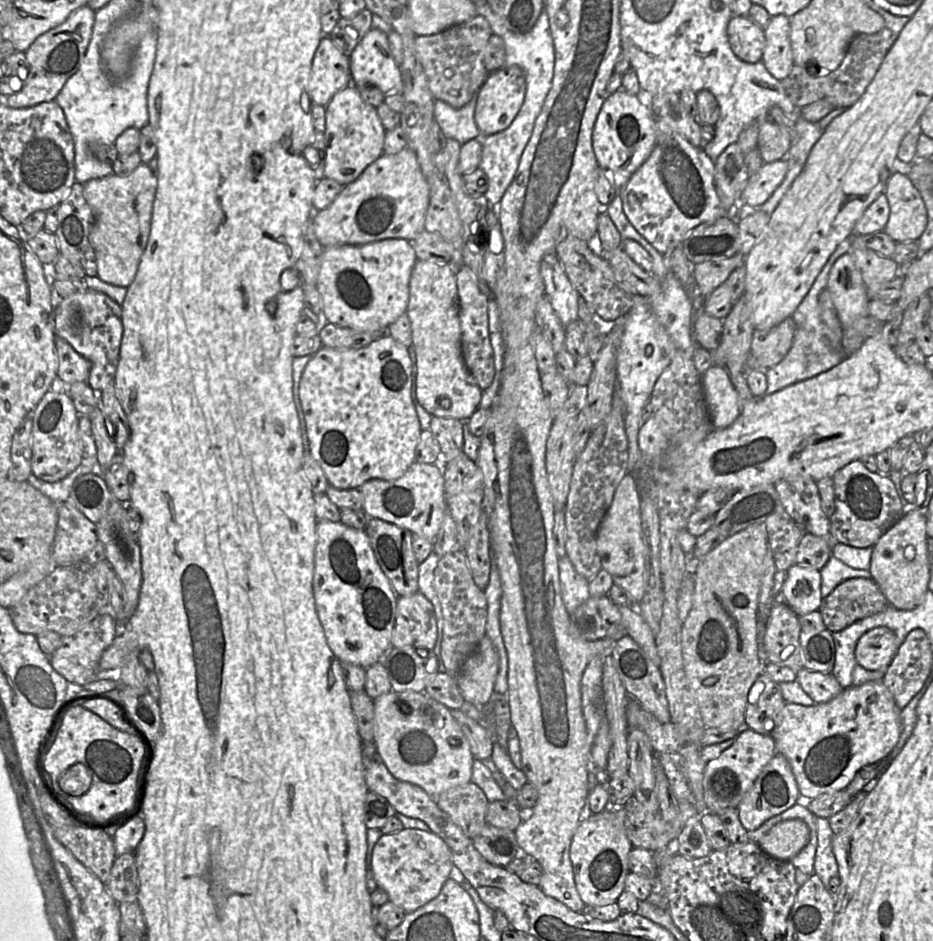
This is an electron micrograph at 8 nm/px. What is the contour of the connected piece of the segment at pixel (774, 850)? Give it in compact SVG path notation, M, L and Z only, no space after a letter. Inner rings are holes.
M799 819L782 821L774 825L757 843L768 856L790 861L808 843L809 829Z

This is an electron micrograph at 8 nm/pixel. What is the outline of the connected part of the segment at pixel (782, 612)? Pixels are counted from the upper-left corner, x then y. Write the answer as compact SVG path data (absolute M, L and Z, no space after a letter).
M783 601L773 604L764 636L764 661L786 666L795 673L804 668L799 616Z

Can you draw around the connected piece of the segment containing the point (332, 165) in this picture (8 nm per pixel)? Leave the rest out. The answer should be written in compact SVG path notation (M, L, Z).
M353 84L338 91L325 106L325 110L324 176L345 186L354 182L384 153L386 129L381 123L377 109L362 99Z

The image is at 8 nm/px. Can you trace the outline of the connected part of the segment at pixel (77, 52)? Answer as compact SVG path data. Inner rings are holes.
M87 5L74 10L61 25L39 36L25 51L28 62L27 76L23 75L23 85L15 85L14 93L8 96L11 108L26 108L55 100L66 81L80 68L87 51L95 21L95 11Z

